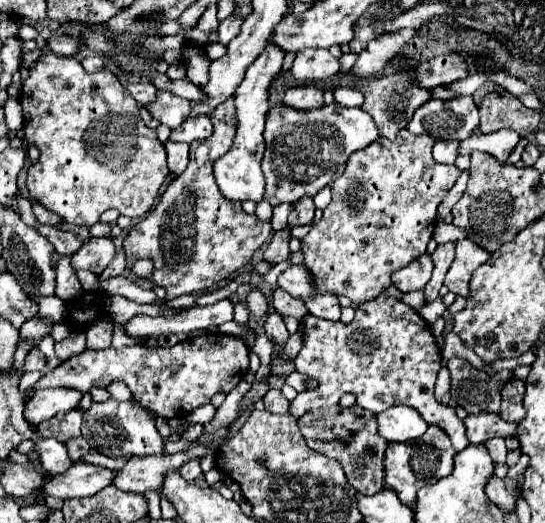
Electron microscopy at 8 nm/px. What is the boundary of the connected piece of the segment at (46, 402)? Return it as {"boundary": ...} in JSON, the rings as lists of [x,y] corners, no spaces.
{"boundary":[[[47,388],[35,392],[35,396],[25,406],[25,420],[31,424],[39,424],[49,420],[57,412],[69,412],[77,408],[83,392],[73,388]]]}

